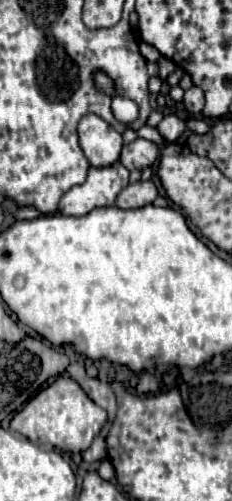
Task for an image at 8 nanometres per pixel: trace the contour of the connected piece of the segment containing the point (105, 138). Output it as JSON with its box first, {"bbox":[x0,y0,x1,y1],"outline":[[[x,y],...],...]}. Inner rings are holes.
{"bbox":[77,113,123,167],"outline":[[[87,113],[81,117],[77,125],[79,145],[89,165],[105,167],[119,159],[119,151],[123,147],[121,133],[117,133],[107,121],[103,121],[95,113]]]}

